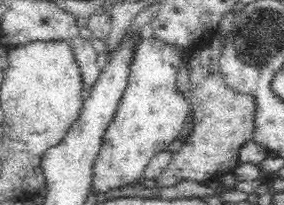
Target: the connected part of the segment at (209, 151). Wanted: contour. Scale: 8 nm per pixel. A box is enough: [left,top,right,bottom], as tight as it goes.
[155,34,256,188]

